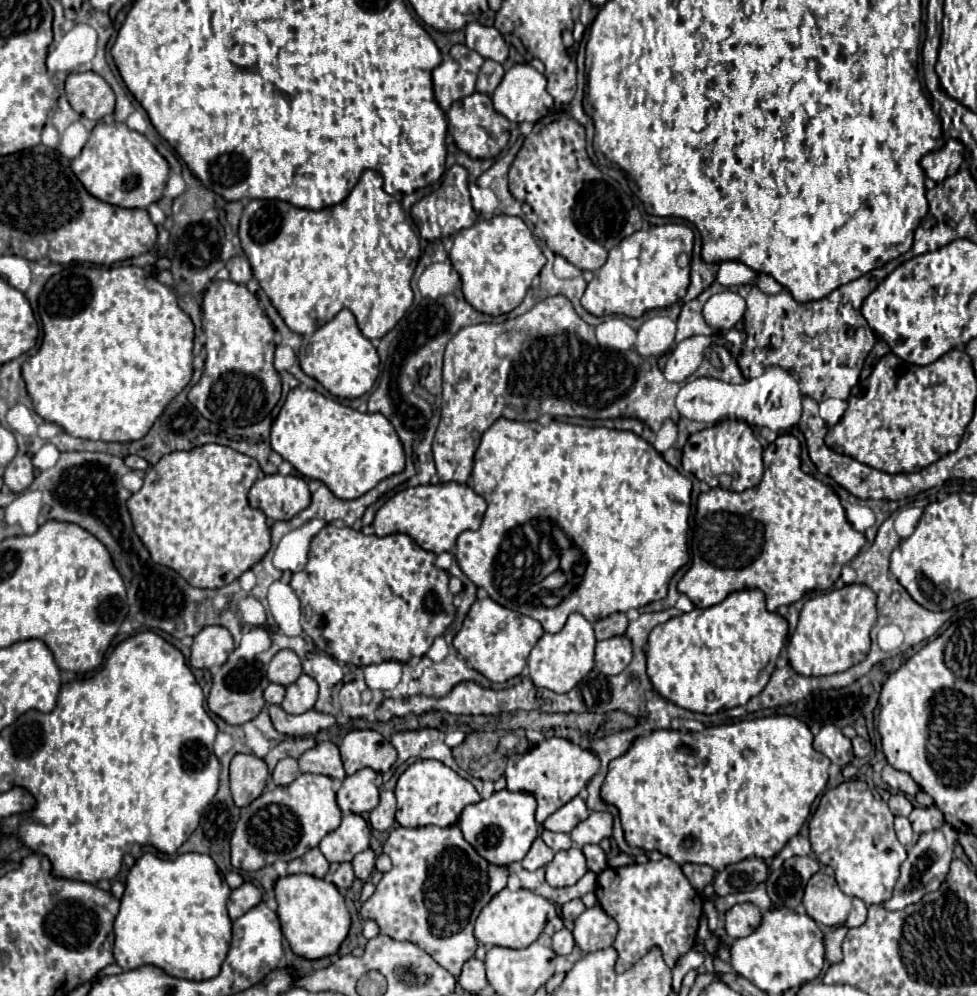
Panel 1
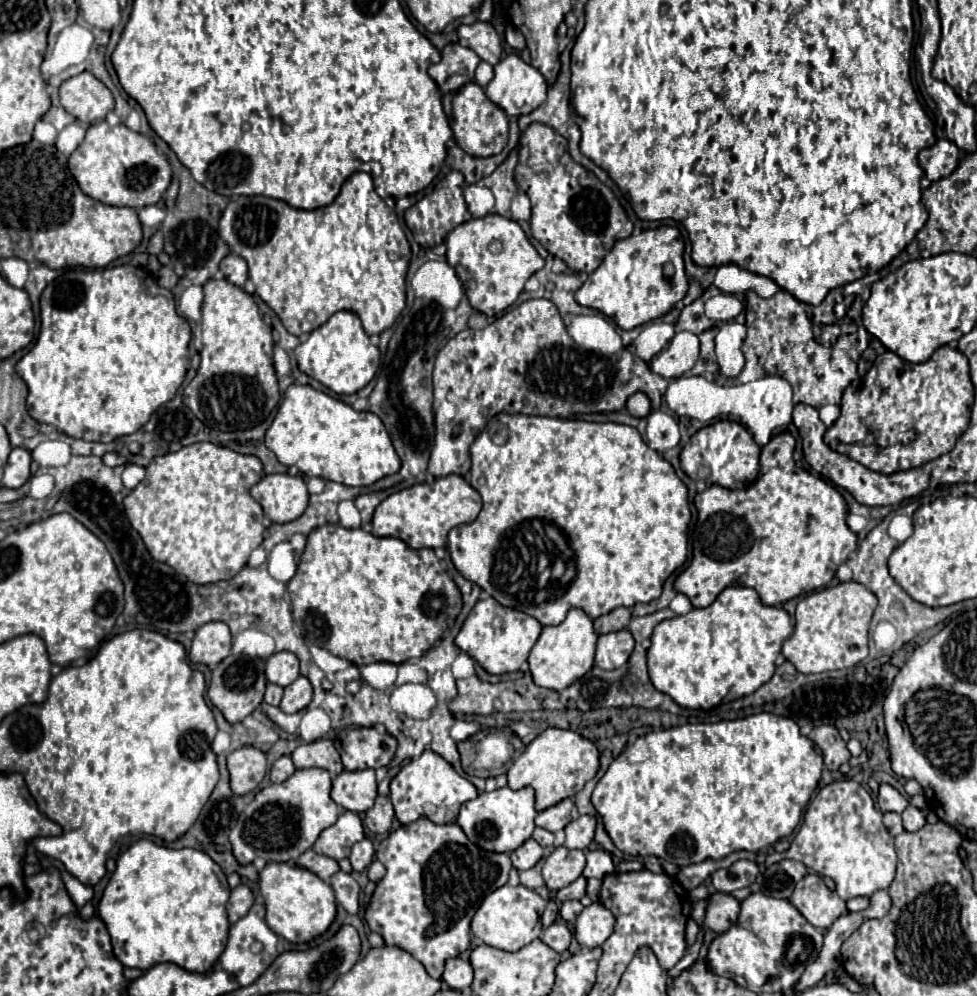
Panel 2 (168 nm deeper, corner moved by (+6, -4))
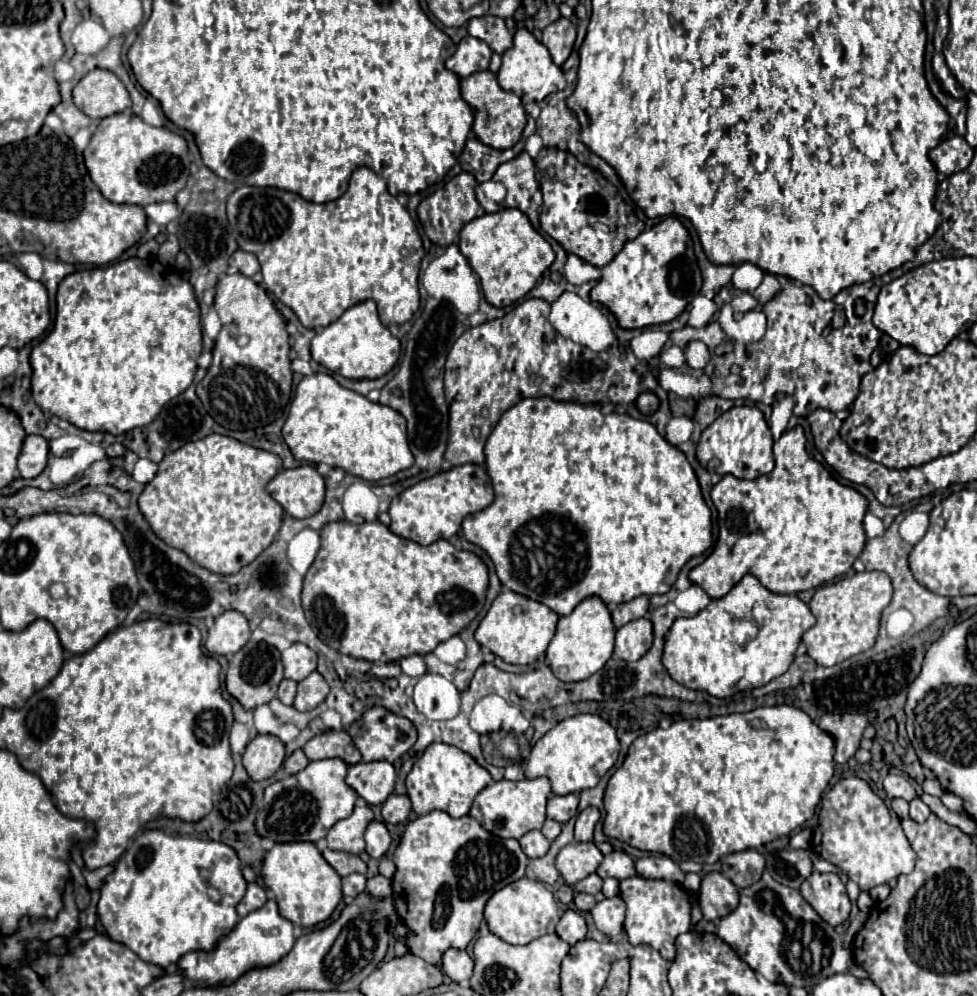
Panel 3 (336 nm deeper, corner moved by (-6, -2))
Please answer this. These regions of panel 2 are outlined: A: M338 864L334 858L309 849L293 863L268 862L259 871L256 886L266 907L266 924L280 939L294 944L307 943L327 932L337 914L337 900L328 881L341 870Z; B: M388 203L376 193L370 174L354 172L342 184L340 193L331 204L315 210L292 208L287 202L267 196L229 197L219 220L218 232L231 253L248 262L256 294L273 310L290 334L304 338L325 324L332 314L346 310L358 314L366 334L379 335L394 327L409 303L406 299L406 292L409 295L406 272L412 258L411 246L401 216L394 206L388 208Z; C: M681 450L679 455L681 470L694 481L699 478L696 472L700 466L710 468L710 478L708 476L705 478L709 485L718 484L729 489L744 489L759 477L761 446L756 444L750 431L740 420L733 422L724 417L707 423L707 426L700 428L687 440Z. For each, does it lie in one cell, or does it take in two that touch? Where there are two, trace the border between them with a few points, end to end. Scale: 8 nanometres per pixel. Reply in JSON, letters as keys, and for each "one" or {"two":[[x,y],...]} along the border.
{"A":{"two":[[294,863],[298,866],[306,867],[327,882]]},"B":"one","C":"one"}

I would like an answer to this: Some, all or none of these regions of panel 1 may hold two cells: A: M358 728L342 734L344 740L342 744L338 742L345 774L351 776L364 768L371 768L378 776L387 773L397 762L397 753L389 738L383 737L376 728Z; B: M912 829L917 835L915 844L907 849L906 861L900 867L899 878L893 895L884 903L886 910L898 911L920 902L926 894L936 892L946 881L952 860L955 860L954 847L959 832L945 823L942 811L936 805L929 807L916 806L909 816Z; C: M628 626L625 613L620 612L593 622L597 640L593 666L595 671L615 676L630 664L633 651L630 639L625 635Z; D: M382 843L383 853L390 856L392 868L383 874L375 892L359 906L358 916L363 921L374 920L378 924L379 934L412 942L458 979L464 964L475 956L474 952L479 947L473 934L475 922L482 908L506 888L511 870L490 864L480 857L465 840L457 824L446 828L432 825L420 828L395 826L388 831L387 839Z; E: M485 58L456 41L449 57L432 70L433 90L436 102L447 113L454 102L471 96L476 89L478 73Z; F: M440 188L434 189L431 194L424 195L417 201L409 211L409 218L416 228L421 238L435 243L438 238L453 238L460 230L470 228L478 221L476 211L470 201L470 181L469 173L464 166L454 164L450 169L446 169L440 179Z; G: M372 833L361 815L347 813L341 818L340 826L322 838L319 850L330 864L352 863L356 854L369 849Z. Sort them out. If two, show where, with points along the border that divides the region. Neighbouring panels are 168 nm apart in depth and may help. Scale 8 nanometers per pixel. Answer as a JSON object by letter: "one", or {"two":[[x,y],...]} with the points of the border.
{"A":"one","B":{"two":[[945,823],[929,831],[924,831],[918,836]]},"C":{"two":[[624,635],[614,635],[597,642]]},"D":"one","E":"one","F":"one","G":"one"}

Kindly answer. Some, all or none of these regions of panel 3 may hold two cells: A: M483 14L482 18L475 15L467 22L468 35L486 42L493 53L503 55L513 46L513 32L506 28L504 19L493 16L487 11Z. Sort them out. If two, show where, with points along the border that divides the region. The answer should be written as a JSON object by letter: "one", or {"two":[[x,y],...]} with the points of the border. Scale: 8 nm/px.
{"A":"one"}

